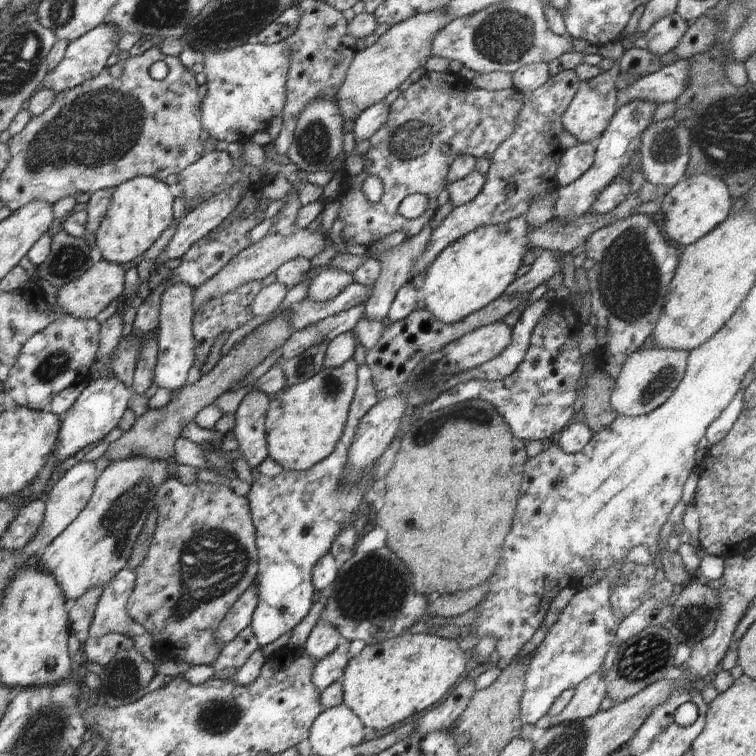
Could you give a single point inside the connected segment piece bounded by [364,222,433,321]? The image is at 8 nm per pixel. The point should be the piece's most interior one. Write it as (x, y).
(396, 264)

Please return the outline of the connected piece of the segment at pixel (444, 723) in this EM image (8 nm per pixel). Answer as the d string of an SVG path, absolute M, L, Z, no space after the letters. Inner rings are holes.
M468 677L464 679L452 694L446 696L444 702L439 703L436 708L424 714L414 724L414 733L426 736L428 732L438 732L438 730L449 730L451 726L460 718L466 710L468 703L476 692L475 682Z

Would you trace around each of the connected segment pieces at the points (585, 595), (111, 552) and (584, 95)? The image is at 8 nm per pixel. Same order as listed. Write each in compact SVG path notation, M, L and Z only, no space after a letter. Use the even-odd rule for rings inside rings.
M594 577L591 584L573 595L544 640L531 653L532 658L525 673L525 690L520 701L523 724L536 724L542 716L549 714L550 707L562 692L575 689L582 680L600 670L604 657L616 640L619 625L611 611L612 591L613 587L606 578Z
M128 456L124 460L112 461L99 473L94 492L82 512L36 559L38 568L44 568L44 572L54 576L66 601L80 598L88 588L105 587L128 564L132 546L155 508L158 487L168 479L176 479L185 485L192 484L198 478L197 472L197 468L179 464L175 460Z
M618 63L614 64L609 71L604 71L592 78L592 80L580 81L574 98L570 101L566 112L562 115L562 124L579 143L589 143L592 138L602 136L608 126L609 120L617 110L616 99L618 89L616 78L620 68Z

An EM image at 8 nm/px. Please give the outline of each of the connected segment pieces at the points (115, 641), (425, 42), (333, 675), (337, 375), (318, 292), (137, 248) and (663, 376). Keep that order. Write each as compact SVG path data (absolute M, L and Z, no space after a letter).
M110 633L98 638L88 638L84 643L87 660L104 665L110 662L118 650L132 650L135 642L118 633Z
M446 8L416 14L412 18L392 25L379 36L376 43L354 55L334 100L340 108L342 120L354 122L361 112L373 104L384 100L392 90L396 90L414 70L418 70L432 54L432 40L444 25L451 21Z
M342 642L334 652L330 652L326 658L316 663L312 672L312 684L316 686L316 690L323 691L331 684L339 682L348 661L352 658L350 648L352 642Z
M354 359L336 368L322 367L316 376L269 394L265 420L267 449L283 470L308 470L334 452L355 395L358 367Z
M324 266L311 279L311 286L308 286L308 298L316 300L316 302L326 302L336 298L346 286L354 282L353 274L344 272L340 268L332 268L332 266Z
M144 175L113 188L110 208L95 234L102 259L119 265L128 264L142 256L162 236L174 218L172 203L175 197L170 194L168 187L165 181Z
M656 346L652 349L644 348L633 352L624 360L622 370L615 380L611 396L612 408L619 415L637 417L662 406L684 378L688 355L689 352L686 350Z

